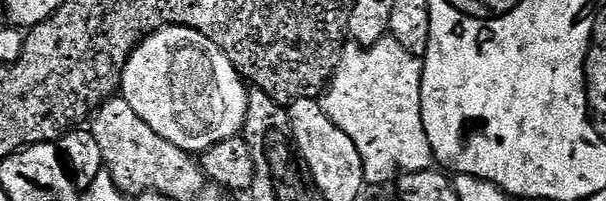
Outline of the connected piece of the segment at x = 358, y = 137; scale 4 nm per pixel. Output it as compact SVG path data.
M387 35L380 43L375 45L360 46L353 43L347 44L342 50L342 58L334 78L321 98L322 109L356 143L356 151L360 151L360 159L364 167L366 185L386 185L404 173L415 173L431 168L435 164L434 152L428 143L428 135L424 131L422 118L422 61L417 57L408 55L396 39Z

